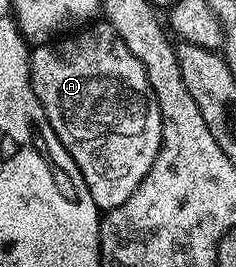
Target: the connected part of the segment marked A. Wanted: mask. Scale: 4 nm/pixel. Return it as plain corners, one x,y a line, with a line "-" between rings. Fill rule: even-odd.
91,23
70,35
60,36
54,41
48,41
45,45
37,45
31,49
31,86
37,99
41,99
41,107
45,107
49,127
53,127
57,139
61,139
61,143
65,147
65,151
69,151
73,163
77,163
77,167
85,179
85,187
89,187
89,195
93,195
95,206
101,211
121,207
121,203
125,203
125,199
129,199
129,195
133,195
133,191
137,191
137,183
141,183
141,179
145,179
149,167
153,167
153,159
157,159
157,151
161,147
161,131
163,130
161,107
157,107
157,95
153,95
153,87
149,87
145,67
141,67
137,55
133,55
133,51
129,51
129,47
125,47
125,39
121,39
121,35
117,35
117,31
113,31
111,25

